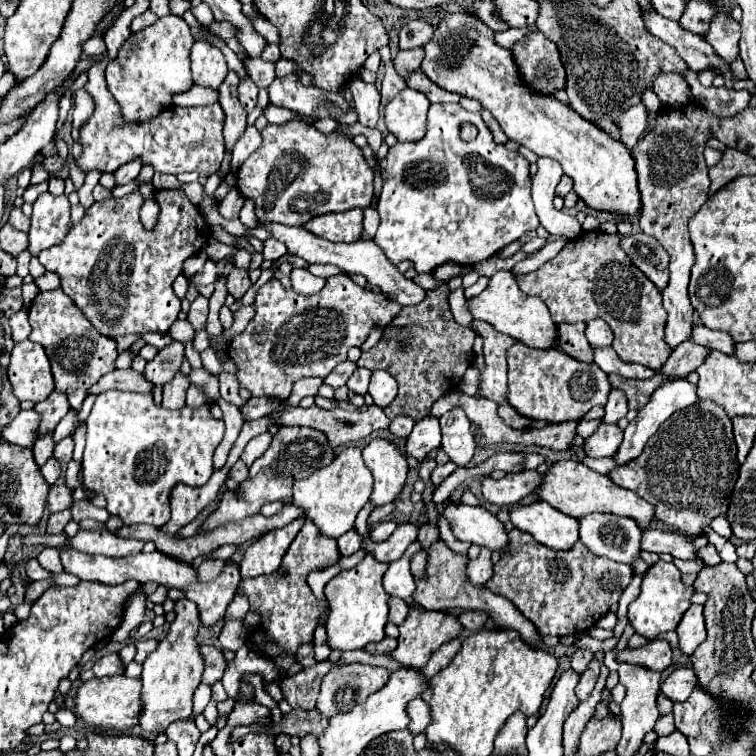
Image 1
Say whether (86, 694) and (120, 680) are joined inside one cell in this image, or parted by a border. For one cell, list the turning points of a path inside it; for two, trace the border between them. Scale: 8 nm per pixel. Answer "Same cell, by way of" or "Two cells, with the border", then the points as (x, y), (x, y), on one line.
Same cell, by way of (102, 698)

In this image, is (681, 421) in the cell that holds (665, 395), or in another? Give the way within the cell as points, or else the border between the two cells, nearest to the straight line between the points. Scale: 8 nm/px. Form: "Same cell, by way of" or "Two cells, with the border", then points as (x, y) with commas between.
Two cells, with the border (639, 456), (644, 451), (648, 440), (672, 414), (688, 408), (688, 406), (695, 404), (701, 399)

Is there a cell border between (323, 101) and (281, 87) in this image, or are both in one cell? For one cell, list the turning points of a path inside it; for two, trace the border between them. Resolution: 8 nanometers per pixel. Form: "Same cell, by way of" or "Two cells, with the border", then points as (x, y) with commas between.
Same cell, by way of (295, 105)

